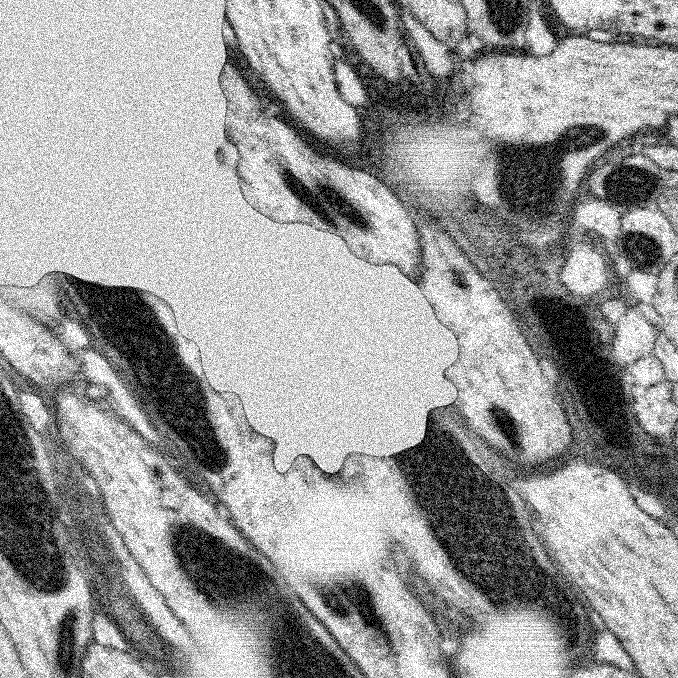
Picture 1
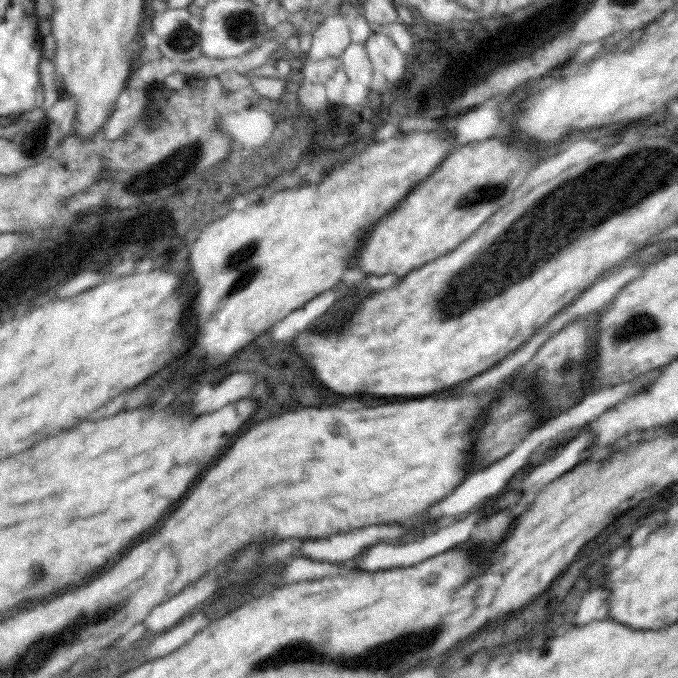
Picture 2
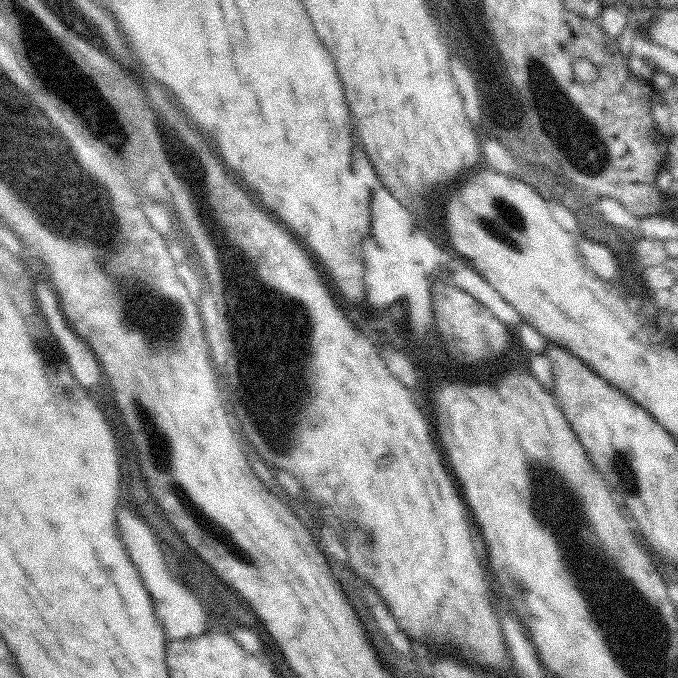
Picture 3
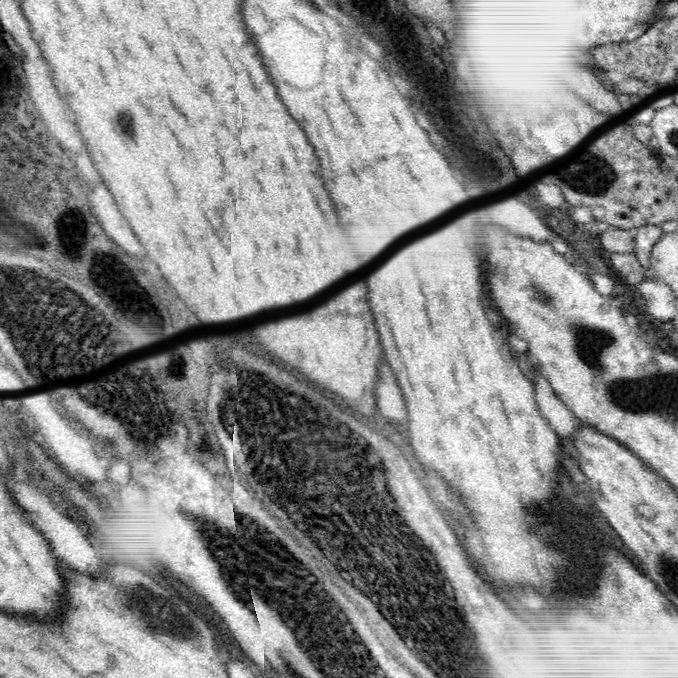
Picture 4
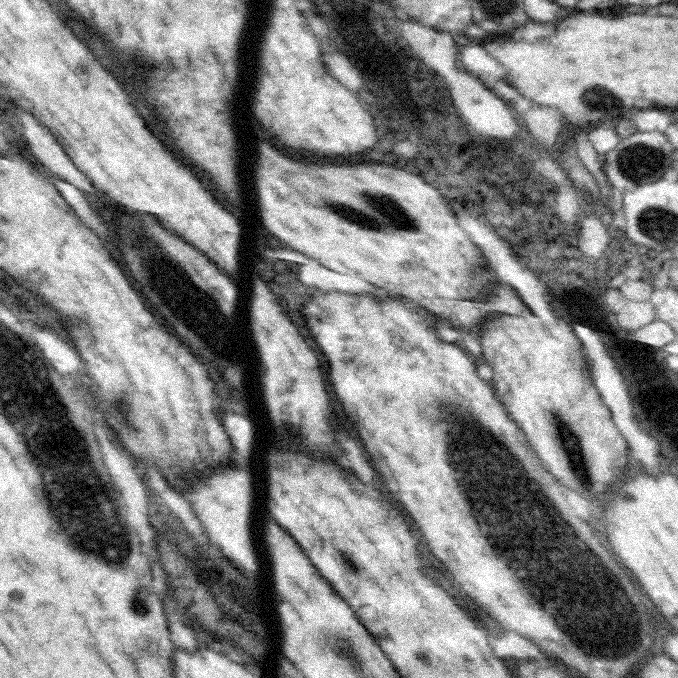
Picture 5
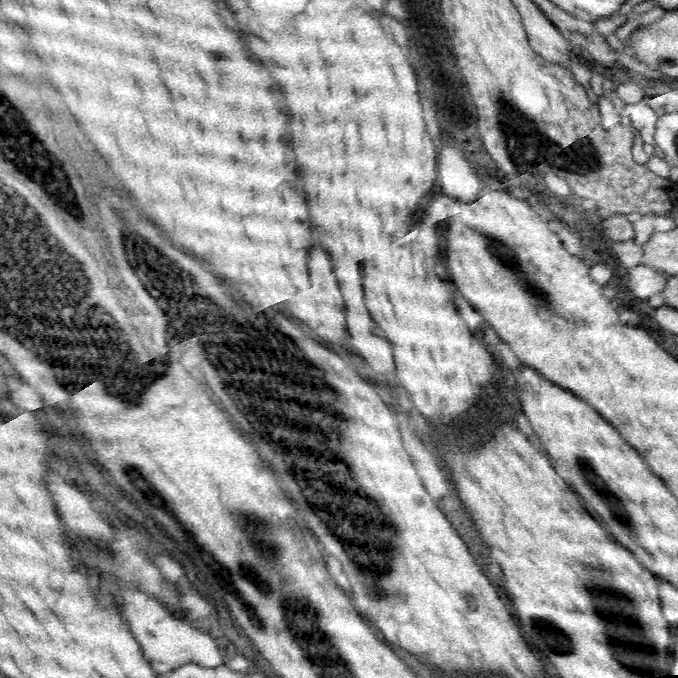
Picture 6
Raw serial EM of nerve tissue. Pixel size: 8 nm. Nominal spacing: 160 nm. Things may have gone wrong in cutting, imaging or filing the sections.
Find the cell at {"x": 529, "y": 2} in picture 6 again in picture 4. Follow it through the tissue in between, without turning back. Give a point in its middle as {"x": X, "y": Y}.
{"x": 589, "y": 85}

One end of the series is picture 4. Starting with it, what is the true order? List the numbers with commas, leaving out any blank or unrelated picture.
4, 6, 3, 2, 5, 1

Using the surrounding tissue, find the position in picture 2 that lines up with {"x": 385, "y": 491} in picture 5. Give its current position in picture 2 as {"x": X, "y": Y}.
{"x": 450, "y": 391}

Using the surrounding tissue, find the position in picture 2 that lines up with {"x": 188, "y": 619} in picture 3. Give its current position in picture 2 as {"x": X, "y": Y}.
{"x": 620, "y": 594}

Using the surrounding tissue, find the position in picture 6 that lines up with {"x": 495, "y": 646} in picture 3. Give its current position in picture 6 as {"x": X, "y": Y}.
{"x": 470, "y": 605}

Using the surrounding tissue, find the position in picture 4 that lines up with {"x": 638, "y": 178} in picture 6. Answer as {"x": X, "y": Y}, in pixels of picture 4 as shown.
{"x": 639, "y": 181}

